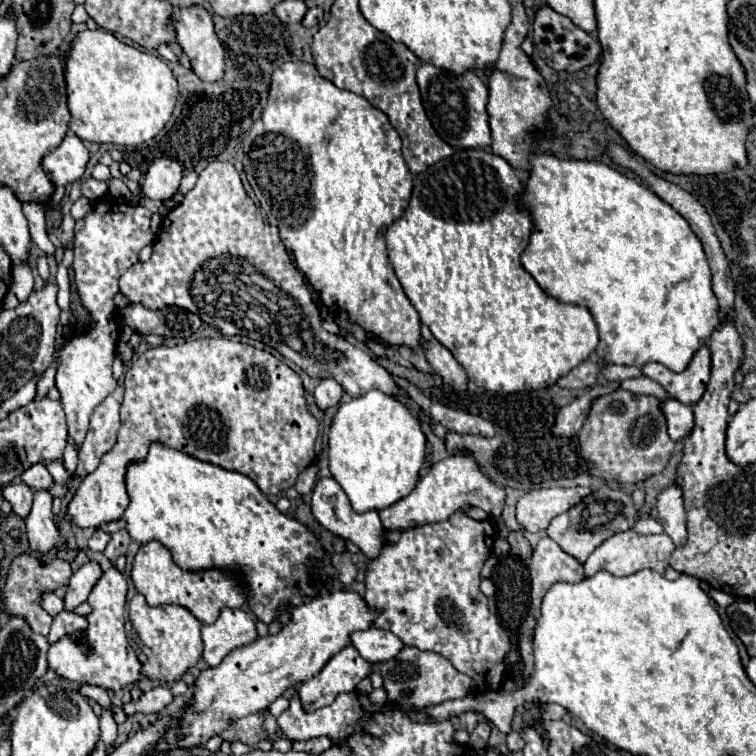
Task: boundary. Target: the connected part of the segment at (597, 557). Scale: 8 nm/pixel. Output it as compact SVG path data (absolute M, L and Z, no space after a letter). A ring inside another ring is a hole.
M625 530L625 532L613 534L601 546L597 546L591 552L591 556L583 562L583 568L585 568L585 576L593 576L599 570L609 570L615 576L629 576L629 574L635 574L643 568L649 568L649 570L663 574L665 568L669 566L669 556L673 554L673 550L675 550L675 544L667 534L643 536L643 534L637 534L633 530Z

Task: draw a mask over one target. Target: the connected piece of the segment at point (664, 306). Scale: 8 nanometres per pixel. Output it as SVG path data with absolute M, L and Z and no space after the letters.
M535 154L531 158L531 172L529 172L529 180L525 182L525 194L523 194L523 206L531 212L533 218L533 232L531 232L531 240L527 244L527 248L521 254L521 264L523 268L537 280L537 284L553 298L567 302L567 304L577 304L587 308L597 326L599 326L599 352L601 352L601 360L605 360L605 364L623 364L623 366L645 366L647 362L659 362L663 366L667 366L673 372L683 372L693 354L707 344L711 332L717 328L719 324L719 302L711 290L711 270L707 256L703 252L701 240L695 236L695 232L689 228L687 220L677 214L669 204L665 204L657 194L653 194L647 186L639 184L637 180L617 172L615 168L609 168L603 162L585 162L585 160L559 160L553 154Z

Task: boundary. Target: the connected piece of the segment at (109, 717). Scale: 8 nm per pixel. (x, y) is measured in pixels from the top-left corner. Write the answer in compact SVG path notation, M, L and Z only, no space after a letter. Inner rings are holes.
M103 708L99 720L101 720L101 740L105 742L107 750L111 752L111 748L115 744L115 738L117 738L117 724L113 720L113 712L107 710L107 708Z

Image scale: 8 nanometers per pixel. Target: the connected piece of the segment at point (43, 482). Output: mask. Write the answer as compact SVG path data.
M41 462L33 464L31 468L27 468L27 470L21 474L21 480L23 480L27 486L31 486L33 490L37 490L37 488L51 488L51 484L53 484L51 474L47 472L45 464L41 464Z

